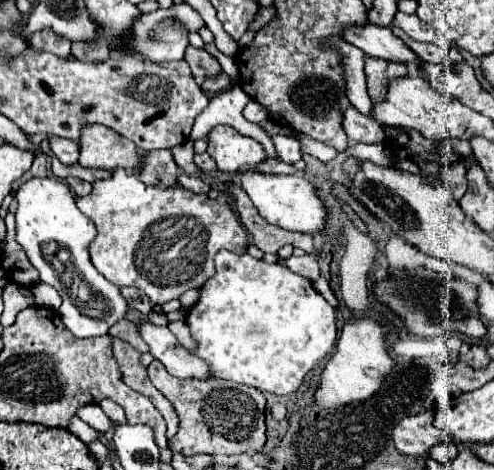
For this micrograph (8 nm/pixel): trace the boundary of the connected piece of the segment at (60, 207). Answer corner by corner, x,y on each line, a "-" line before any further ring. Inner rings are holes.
34,177
34,179
28,179
26,183
22,183
18,189
16,189
16,203
18,203
18,213
16,213
16,241
24,247
30,263
38,269
40,273
40,281
42,283
48,283
52,285
64,299
62,307
58,309
58,315
62,319
62,323
66,325
66,329
70,329
76,337
100,337
100,335
106,335
108,329
120,321
126,311
128,311
128,305
126,301
120,297
120,289
112,283
108,283
96,269
94,265
90,263
90,257
86,253
86,245
94,239
96,235
96,229
94,229
94,223
84,215
80,213
80,209
76,207
74,203
74,195
72,191
60,183
60,181
50,181
48,177
40,179
40,177
-
54,245
58,247
64,247
68,249
70,257
72,257
72,265
74,269
80,273
82,281
88,283
88,287
104,299
106,303
106,311
102,317
98,319
90,319
88,315
84,315
76,301
72,299
72,295
66,291
66,285
62,283
60,279
60,273
54,269
52,265
52,257
54,257

